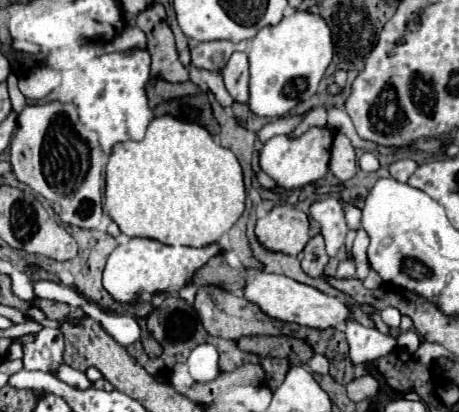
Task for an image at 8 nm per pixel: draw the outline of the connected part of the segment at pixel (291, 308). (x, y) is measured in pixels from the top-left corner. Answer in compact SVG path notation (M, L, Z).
M258 273L250 277L250 283L244 289L244 295L248 301L256 303L266 315L286 323L298 323L298 325L306 325L314 329L328 329L352 319L352 309L344 301L340 301L338 297L330 297L310 285L298 283L286 275Z

